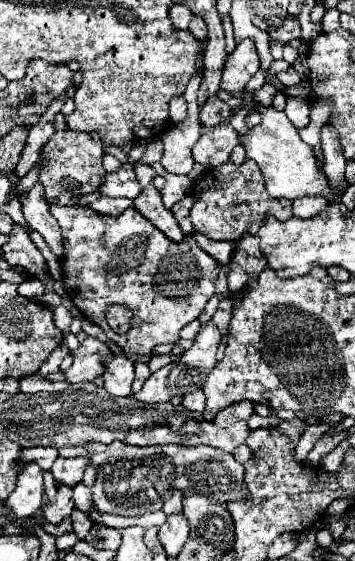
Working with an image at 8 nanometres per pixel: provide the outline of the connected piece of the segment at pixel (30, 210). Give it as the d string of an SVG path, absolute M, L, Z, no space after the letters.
M35 183L25 195L19 195L21 205L23 205L23 215L29 227L37 233L43 235L47 241L49 249L59 257L65 259L65 247L63 247L63 237L59 231L59 225L55 223L55 217L49 213L49 205L43 195L43 185Z

